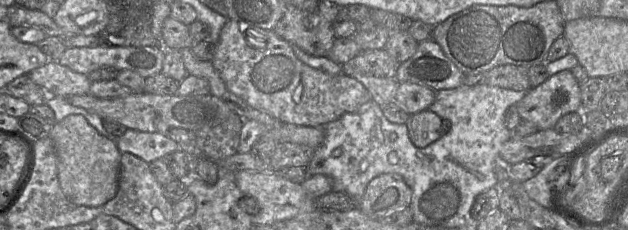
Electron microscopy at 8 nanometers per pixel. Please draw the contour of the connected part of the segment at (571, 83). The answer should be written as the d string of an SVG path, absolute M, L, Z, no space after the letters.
M562 70L549 76L537 87L530 88L516 105L523 121L533 123L537 129L550 129L563 115L581 111L580 84L570 70Z

